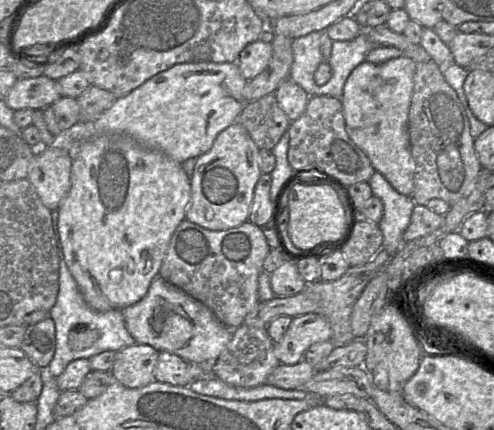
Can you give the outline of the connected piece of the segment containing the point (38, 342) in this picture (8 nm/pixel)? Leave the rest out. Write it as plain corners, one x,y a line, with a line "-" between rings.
51,317
26,327
20,349
38,367
44,368
51,362
56,348
56,329

